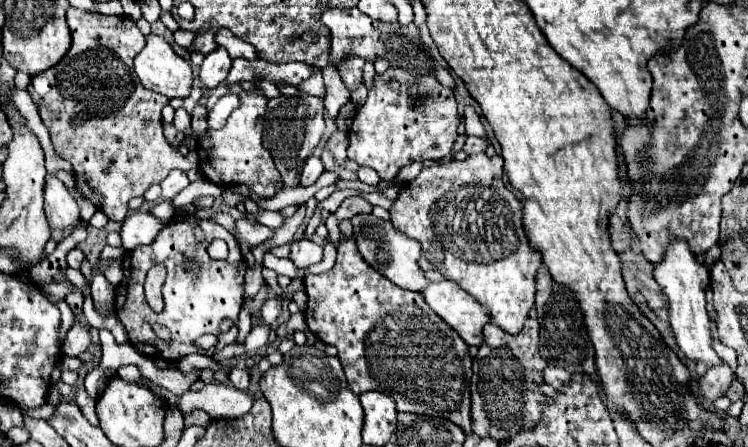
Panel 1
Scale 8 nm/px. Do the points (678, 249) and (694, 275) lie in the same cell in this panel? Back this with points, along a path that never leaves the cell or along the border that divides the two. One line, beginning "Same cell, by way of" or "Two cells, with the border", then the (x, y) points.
Same cell, by way of (684, 263)

